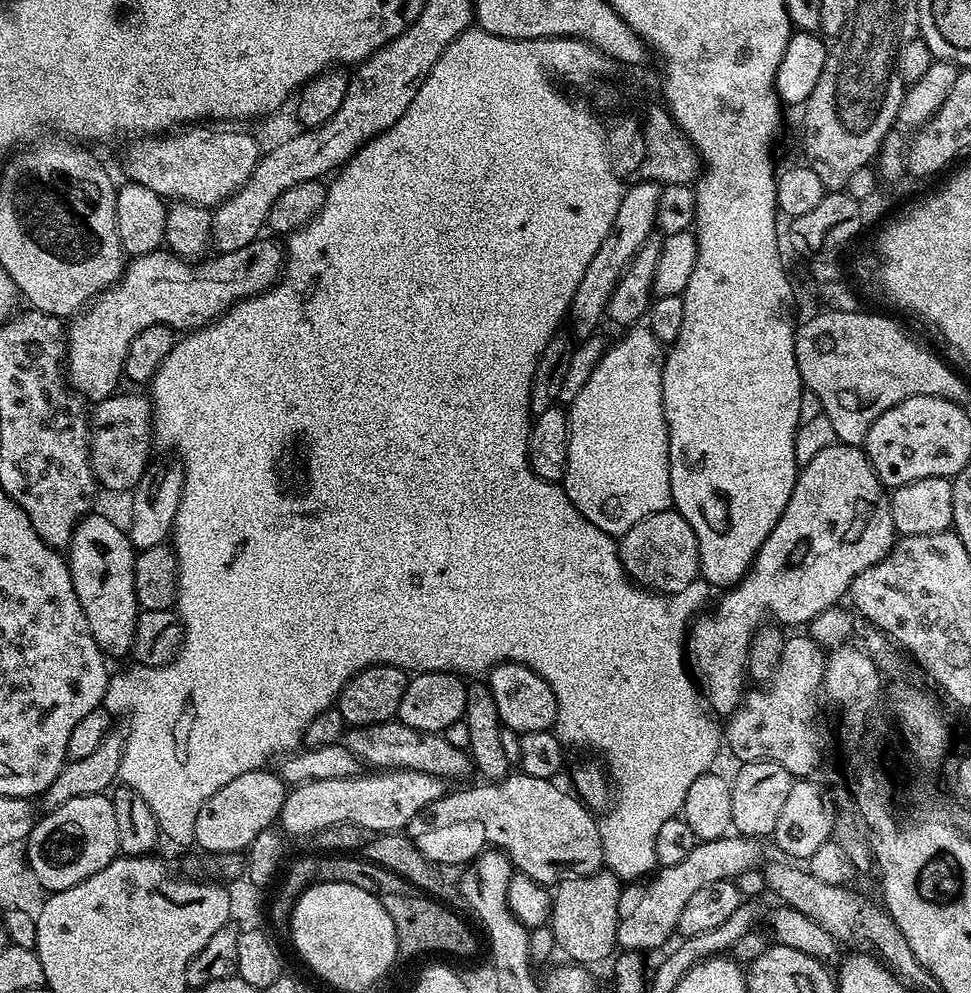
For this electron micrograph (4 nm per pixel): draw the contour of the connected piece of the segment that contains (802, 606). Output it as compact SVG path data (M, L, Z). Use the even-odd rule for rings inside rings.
M835 442L830 446L826 446L826 448L819 451L808 464L803 465L803 467L799 469L796 485L790 494L790 502L786 502L786 510L782 510L782 518L778 518L774 530L770 530L766 542L762 542L762 546L756 551L756 557L754 558L751 568L748 569L748 573L740 579L739 584L727 589L727 591L721 595L724 597L717 602L716 609L714 609L713 612L705 611L703 614L697 615L695 619L693 619L690 625L690 631L686 637L686 660L690 665L690 671L696 683L702 689L707 699L709 709L711 709L717 717L727 718L731 716L733 710L740 704L742 693L746 688L744 680L746 681L746 669L748 666L748 647L750 646L752 637L760 631L763 625L769 623L771 620L775 621L775 623L780 626L789 626L788 624L807 626L811 624L813 618L818 614L822 614L822 610L837 607L837 605L847 597L850 582L854 582L854 578L858 578L858 574L862 574L862 570L874 566L885 554L892 550L893 544L895 544L898 539L898 533L892 521L888 498L889 493L886 491L884 484L874 474L872 463L868 460L868 453L864 451L863 447L855 444Z

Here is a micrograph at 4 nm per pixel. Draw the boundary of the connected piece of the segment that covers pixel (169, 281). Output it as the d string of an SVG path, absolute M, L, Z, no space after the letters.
M267 238L213 257L195 264L173 252L157 250L129 259L123 276L67 321L67 383L85 401L105 400L121 387L126 350L146 326L171 324L176 330L195 330L211 324L239 300L268 291L280 279L286 259L281 245Z

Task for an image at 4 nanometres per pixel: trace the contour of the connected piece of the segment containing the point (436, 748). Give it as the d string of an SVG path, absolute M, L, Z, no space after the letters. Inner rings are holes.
M399 720L388 721L386 723L378 723L370 727L360 727L360 728L349 729L346 734L346 746L349 749L351 749L353 753L355 753L357 759L360 759L363 763L366 763L366 764L368 762L372 764L371 767L374 767L380 770L389 770L389 771L396 771L398 769L414 770L416 773L430 774L431 776L438 777L440 779L447 780L450 782L451 780L462 780L468 777L469 774L472 774L474 770L474 765L471 760L471 755L465 749L452 746L451 744L446 742L444 736L441 733L414 730L412 727L406 726L404 723L400 722Z

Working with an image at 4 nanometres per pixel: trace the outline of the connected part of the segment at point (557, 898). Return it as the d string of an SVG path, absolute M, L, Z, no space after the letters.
M607 870L592 876L570 876L555 885L550 927L555 947L560 952L564 951L569 961L581 966L593 966L604 959L607 961L615 953L621 891L620 878Z

